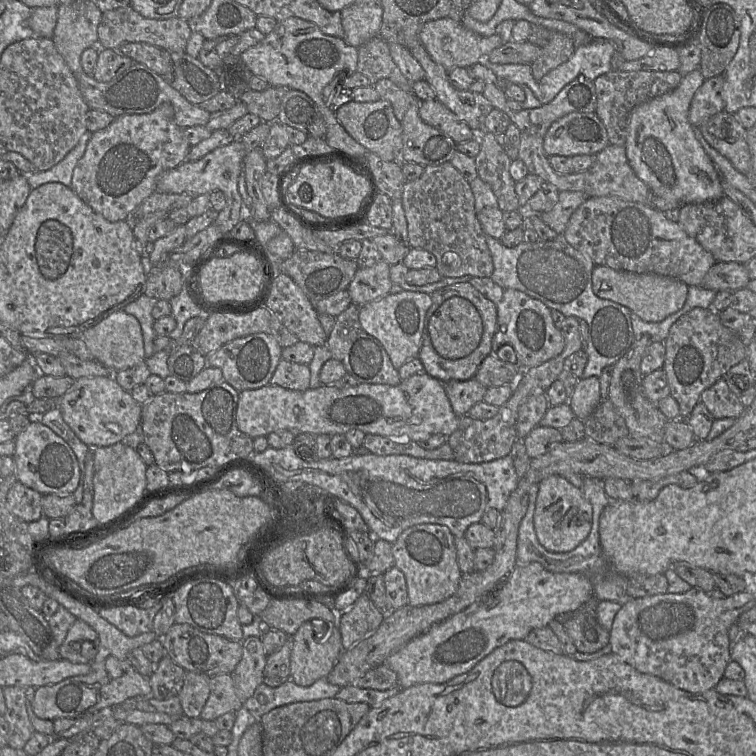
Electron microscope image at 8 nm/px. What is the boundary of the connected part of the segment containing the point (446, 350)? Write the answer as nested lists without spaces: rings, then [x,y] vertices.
[[[453,296],[444,301],[430,317],[428,332],[436,352],[445,359],[456,360],[468,356],[478,347],[483,324],[480,313],[472,302]]]

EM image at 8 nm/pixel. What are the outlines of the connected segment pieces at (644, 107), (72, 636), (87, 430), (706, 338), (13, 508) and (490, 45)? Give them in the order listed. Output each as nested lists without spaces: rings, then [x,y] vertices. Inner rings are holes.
[[[695,69],[683,76],[680,85],[672,92],[635,107],[627,124],[624,147],[634,173],[654,195],[680,204],[716,201],[725,196],[721,175],[695,138],[689,121],[692,98],[704,81],[701,71]]]
[[[81,619],[69,628],[65,640],[58,647],[61,659],[72,663],[91,663],[99,649],[97,632]]]
[[[113,373],[110,376],[76,379],[73,386],[58,398],[57,406],[65,423],[90,449],[121,442],[141,425],[142,405],[117,383]]]
[[[693,308],[672,325],[664,342],[664,370],[670,396],[678,402],[681,419],[686,421],[699,403],[701,393],[722,378],[730,368],[747,359],[747,346],[736,332],[721,323],[718,313],[710,309]]]
[[[16,481],[7,493],[7,506],[11,513],[26,523],[43,516],[42,494]]]
[[[440,18],[424,23],[419,30],[419,39],[431,58],[447,72],[457,67],[468,68],[481,62],[493,49],[502,44],[497,33],[487,37],[481,36],[466,28],[462,22],[451,18]]]

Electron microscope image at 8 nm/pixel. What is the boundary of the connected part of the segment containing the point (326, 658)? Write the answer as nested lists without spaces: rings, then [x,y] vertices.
[[[312,619],[304,622],[291,636],[290,680],[299,686],[307,687],[319,679],[327,678],[344,651],[339,627],[334,623],[327,623],[323,633],[318,634],[316,623],[319,621],[324,620]]]

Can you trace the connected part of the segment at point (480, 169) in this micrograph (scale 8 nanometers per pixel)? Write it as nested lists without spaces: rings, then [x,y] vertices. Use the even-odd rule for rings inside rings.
[[[477,133],[477,136],[481,144],[475,157],[478,177],[491,187],[500,210],[518,211],[520,204],[515,192],[516,181],[509,172],[511,158],[496,140],[494,133]]]

